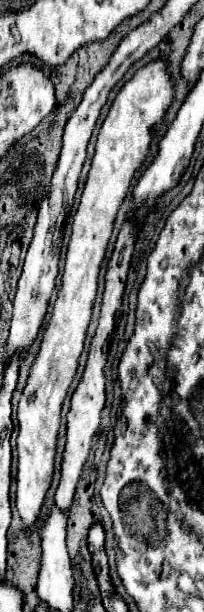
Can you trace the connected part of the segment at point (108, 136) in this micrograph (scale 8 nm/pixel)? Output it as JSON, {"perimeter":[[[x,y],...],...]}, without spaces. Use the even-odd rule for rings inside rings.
{"perimeter":[[[148,62],[148,66],[142,66],[120,88],[98,132],[90,174],[80,198],[80,206],[74,214],[62,286],[54,304],[50,324],[44,332],[44,340],[40,344],[40,352],[32,364],[28,384],[18,404],[16,510],[22,518],[24,532],[32,532],[34,524],[38,522],[44,498],[52,484],[60,410],[78,368],[78,358],[84,346],[86,330],[92,316],[92,304],[98,288],[98,272],[106,254],[116,214],[128,194],[136,170],[144,164],[146,156],[150,154],[152,132],[156,124],[164,120],[168,108],[172,106],[174,90],[176,84],[172,80],[172,74],[168,74],[168,66],[164,66],[164,62]]]}

